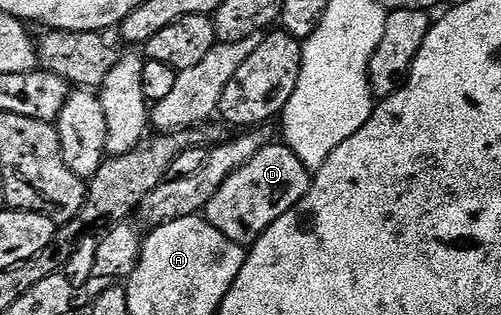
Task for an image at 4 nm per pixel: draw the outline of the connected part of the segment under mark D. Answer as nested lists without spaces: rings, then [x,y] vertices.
[[[268,144],[249,160],[221,188],[217,188],[213,200],[209,200],[205,217],[229,240],[239,246],[250,247],[262,236],[271,225],[285,212],[289,212],[309,192],[312,171],[305,168],[305,164],[291,151],[286,144]]]

